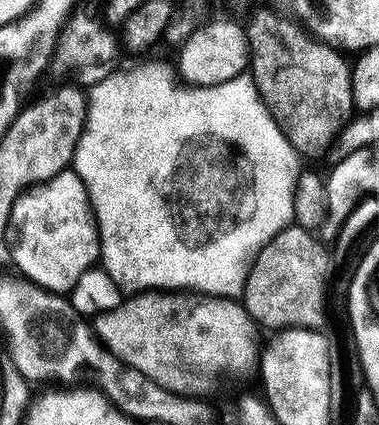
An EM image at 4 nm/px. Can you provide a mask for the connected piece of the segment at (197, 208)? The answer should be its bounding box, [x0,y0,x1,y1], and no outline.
[73,63,301,300]

